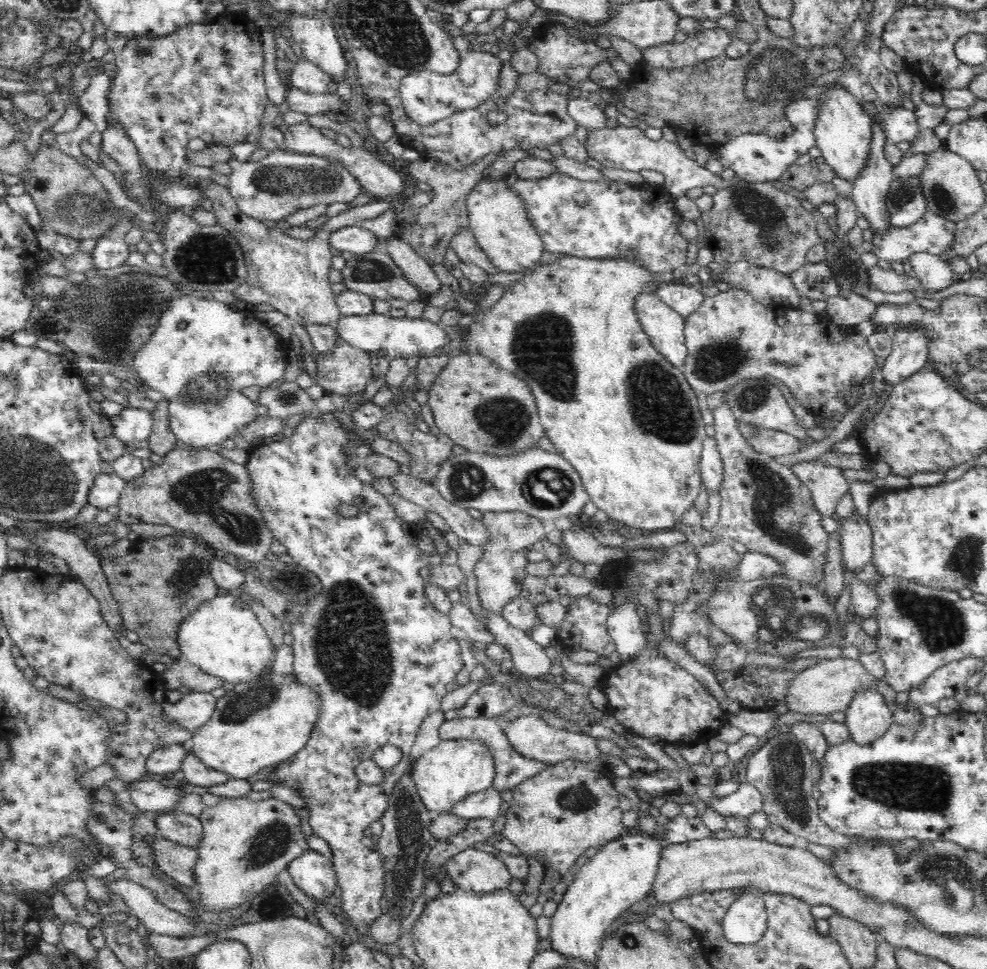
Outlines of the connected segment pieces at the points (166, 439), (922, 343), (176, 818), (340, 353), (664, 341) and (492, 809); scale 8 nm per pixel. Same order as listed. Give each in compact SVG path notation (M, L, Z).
M168 401L157 403L156 410L151 412L153 423L150 436L148 437L148 448L151 452L164 457L168 452L177 447L176 435L172 432L169 421Z
M898 327L893 338L892 353L885 358L884 366L882 366L882 374L887 388L898 386L916 374L929 360L928 353L928 337L916 331L916 327Z
M168 814L153 821L164 838L178 844L198 848L204 838L204 826L195 815Z
M339 340L332 350L315 356L316 379L327 394L363 393L373 378L371 354Z
M644 292L636 296L634 311L653 346L671 363L682 369L686 355L685 319L661 302L660 298Z
M492 786L489 790L472 794L456 802L450 813L468 821L476 818L492 818L494 820L499 816L502 808L502 798Z

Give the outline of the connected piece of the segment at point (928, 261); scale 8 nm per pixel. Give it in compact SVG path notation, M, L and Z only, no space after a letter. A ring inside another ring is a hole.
M912 254L909 258L916 278L920 281L920 287L926 292L938 292L954 284L957 278L952 272L950 264L939 256L931 254Z

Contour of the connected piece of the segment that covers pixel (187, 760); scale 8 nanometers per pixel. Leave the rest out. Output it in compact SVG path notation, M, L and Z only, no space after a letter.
M189 747L187 748L185 758L182 760L181 771L185 775L185 781L189 787L197 787L201 791L213 789L217 785L224 784L230 779L228 774L220 770L213 770L208 767Z

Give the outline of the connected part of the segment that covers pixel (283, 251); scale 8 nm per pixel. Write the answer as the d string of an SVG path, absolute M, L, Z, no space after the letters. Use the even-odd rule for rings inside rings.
M211 179L197 183L204 198L212 200L217 224L225 228L237 241L248 268L247 284L236 288L230 297L241 301L248 308L254 304L272 305L301 326L306 324L331 324L340 318L336 305L336 294L328 283L328 272L332 266L334 248L328 236L316 235L308 240L294 238L278 232L271 223L263 222L244 214L230 194L229 187L216 184Z

